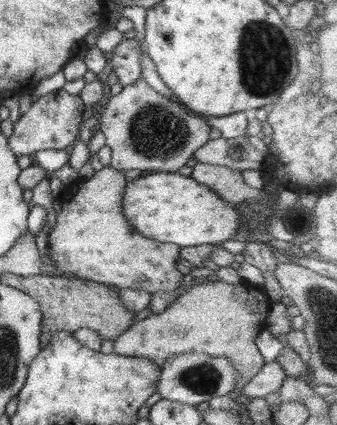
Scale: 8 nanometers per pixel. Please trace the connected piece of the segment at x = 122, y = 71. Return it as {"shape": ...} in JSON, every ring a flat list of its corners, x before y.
{"shape":[[123,39,111,55,111,69,117,74,118,82,125,88,142,78,141,44,137,39]]}

